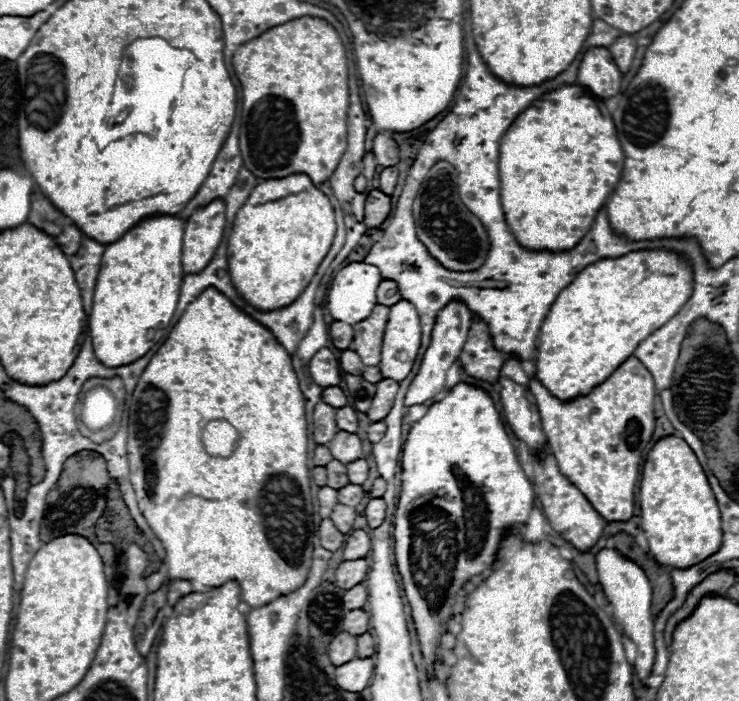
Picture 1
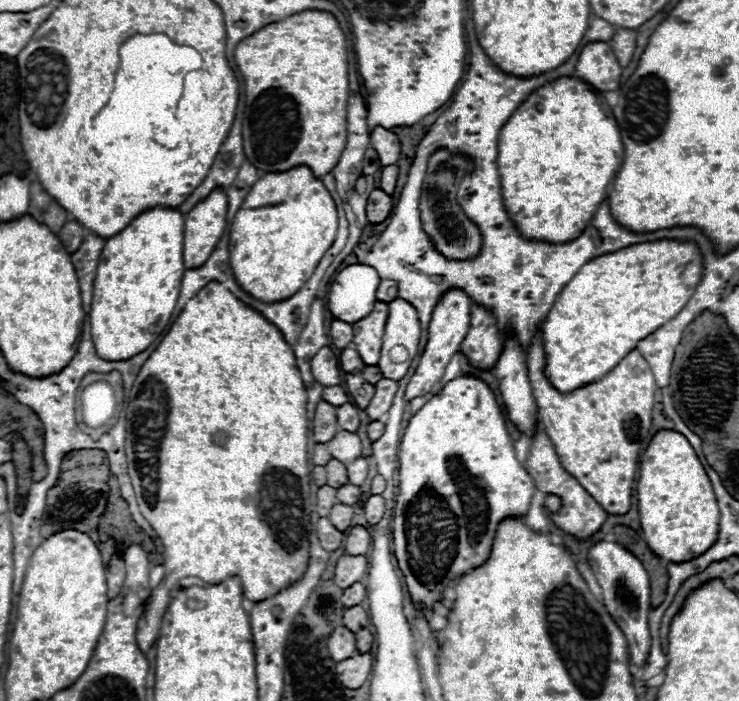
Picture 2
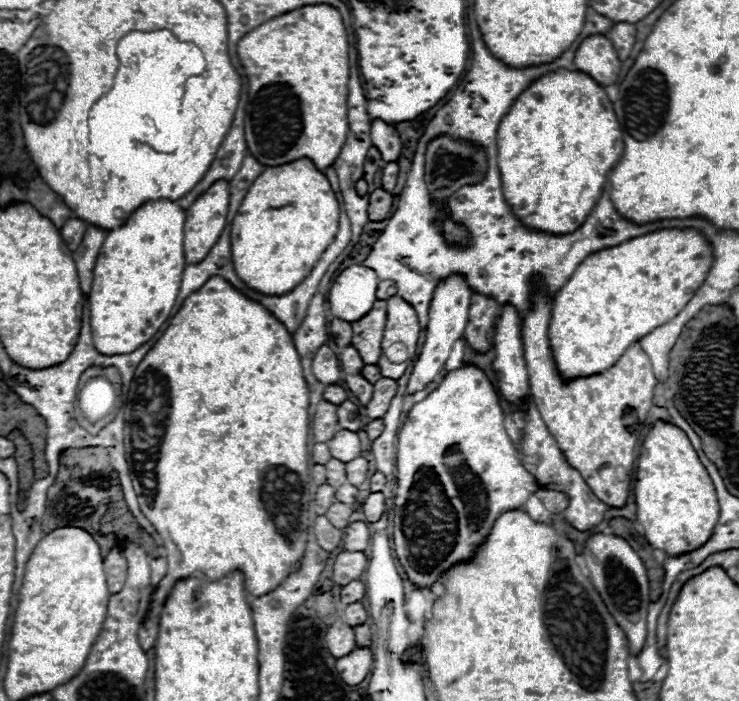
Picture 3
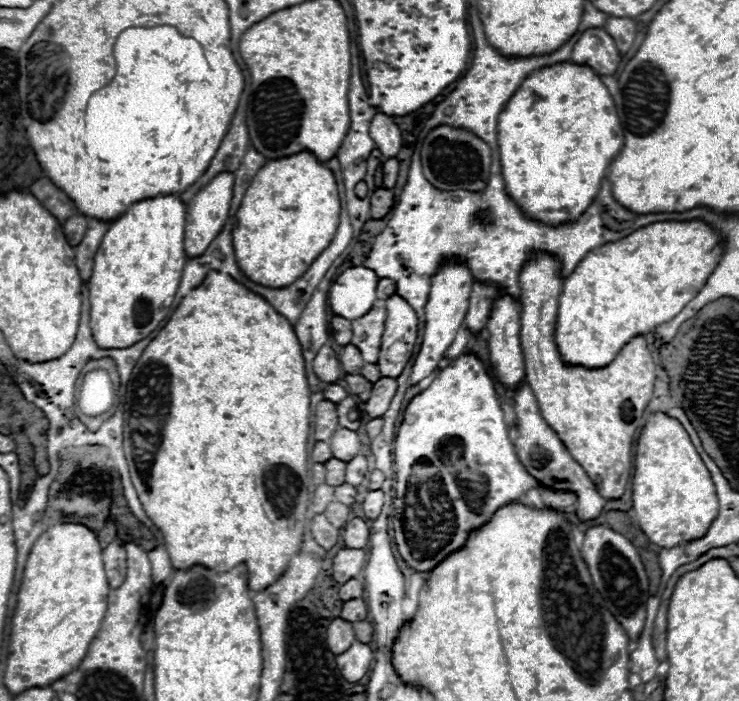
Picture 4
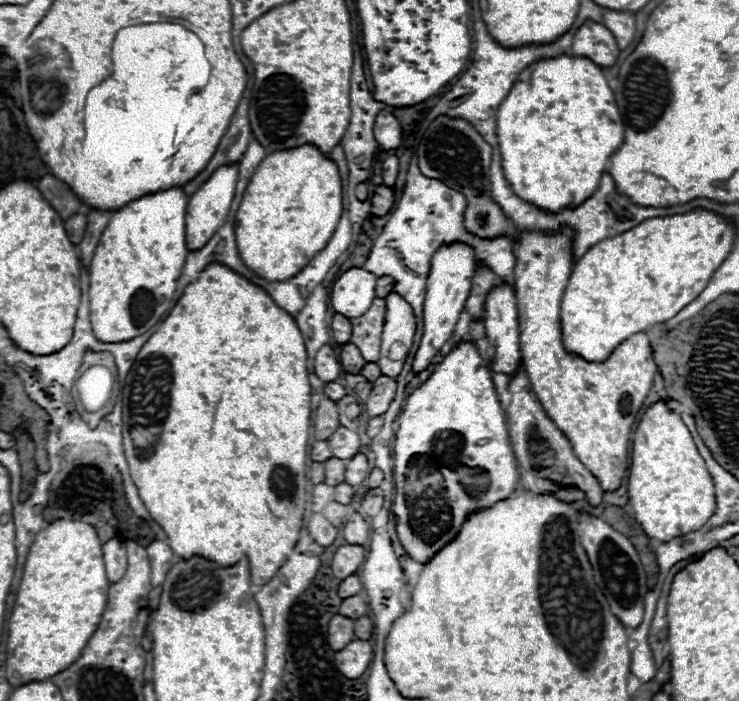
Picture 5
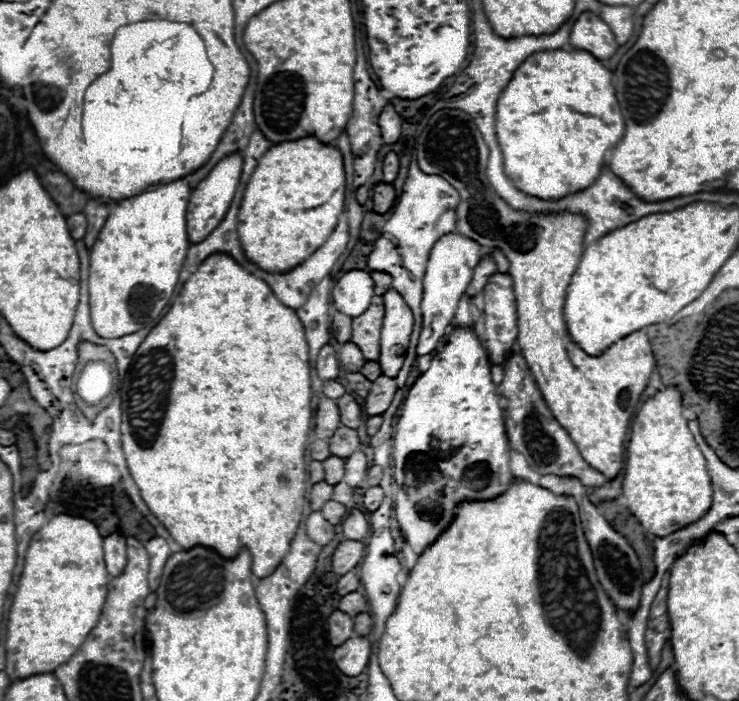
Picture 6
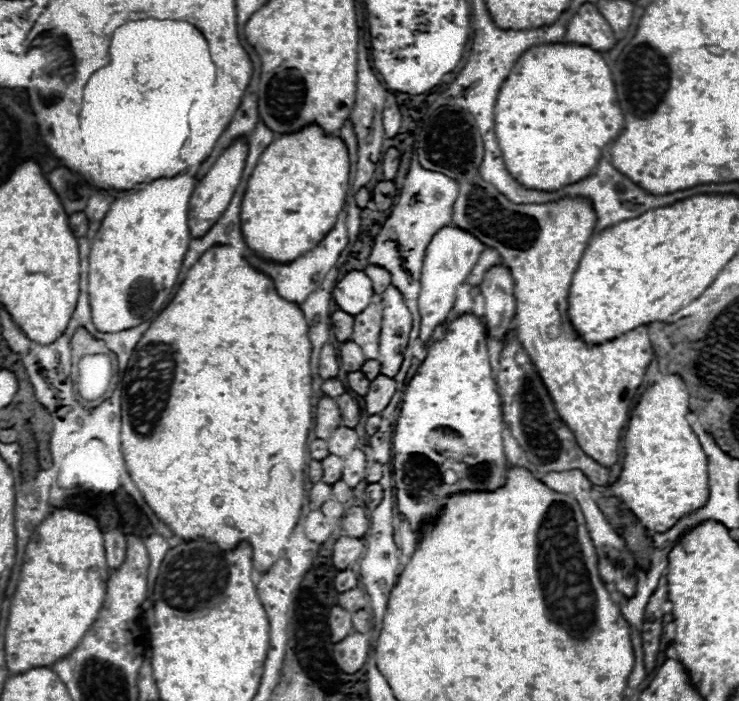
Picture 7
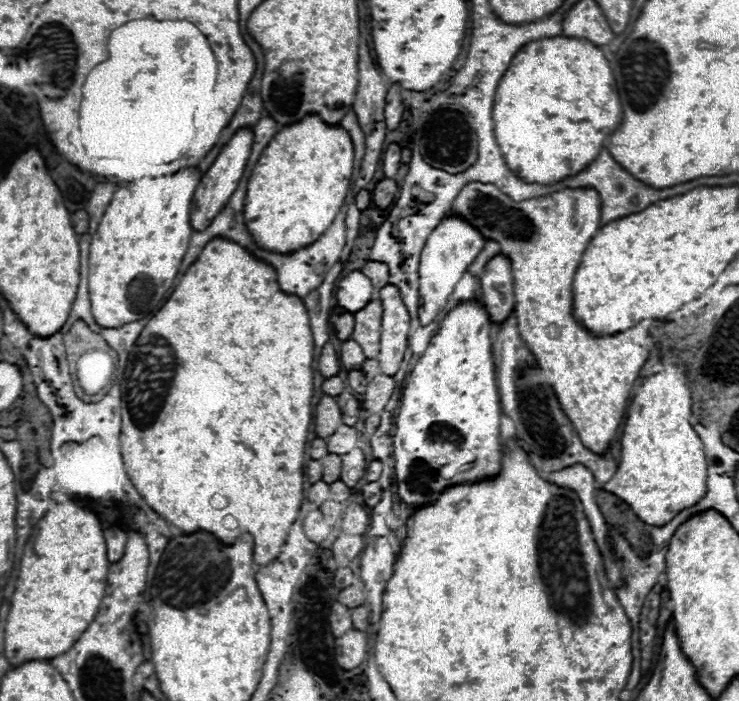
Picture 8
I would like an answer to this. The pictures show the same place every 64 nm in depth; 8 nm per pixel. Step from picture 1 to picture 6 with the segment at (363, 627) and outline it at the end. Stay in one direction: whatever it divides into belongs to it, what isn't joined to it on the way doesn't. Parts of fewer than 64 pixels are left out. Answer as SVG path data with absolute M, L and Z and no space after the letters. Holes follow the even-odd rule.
M356 590L356 592L346 594L346 596L342 596L342 598L340 598L340 610L344 610L346 614L356 616L356 614L360 614L360 612L368 610L368 602L366 602L364 594L362 594L360 590Z

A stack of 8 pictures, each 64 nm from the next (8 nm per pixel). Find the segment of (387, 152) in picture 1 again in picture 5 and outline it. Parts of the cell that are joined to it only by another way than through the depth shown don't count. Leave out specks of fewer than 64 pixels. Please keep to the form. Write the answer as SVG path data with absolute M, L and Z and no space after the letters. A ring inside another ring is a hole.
M384 108L378 116L376 116L376 140L384 150L394 150L402 144L402 128L400 122L396 120L396 116Z

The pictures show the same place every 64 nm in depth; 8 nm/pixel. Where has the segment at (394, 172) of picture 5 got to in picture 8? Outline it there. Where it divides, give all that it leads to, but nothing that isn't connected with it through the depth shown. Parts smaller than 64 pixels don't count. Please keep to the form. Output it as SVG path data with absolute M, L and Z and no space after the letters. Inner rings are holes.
M396 142L388 144L388 148L384 152L384 174L386 174L386 178L396 176L398 166L400 166L400 152L402 152L402 148Z

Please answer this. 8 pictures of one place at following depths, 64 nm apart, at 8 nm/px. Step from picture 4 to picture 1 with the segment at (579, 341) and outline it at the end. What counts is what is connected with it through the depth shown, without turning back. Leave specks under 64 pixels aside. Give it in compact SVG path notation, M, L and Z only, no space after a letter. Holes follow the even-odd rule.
M638 250L588 264L552 304L542 330L536 378L562 402L602 384L636 346L676 316L692 294L692 266L674 250Z

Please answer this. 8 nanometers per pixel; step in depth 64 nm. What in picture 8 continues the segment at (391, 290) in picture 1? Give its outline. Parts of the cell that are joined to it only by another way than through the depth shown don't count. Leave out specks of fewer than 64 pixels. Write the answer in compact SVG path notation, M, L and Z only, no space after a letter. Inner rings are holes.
M366 262L364 264L364 268L362 268L362 274L364 276L368 276L370 278L370 282L372 282L372 286L378 290L378 288L382 288L382 286L386 286L388 284L388 266L384 266L382 262Z

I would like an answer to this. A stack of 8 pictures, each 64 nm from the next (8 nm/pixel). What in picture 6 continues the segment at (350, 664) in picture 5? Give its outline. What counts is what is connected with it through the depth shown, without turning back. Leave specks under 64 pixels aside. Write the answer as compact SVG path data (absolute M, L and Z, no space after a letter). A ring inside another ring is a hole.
M352 636L344 646L334 648L334 662L340 672L346 676L358 676L370 660L372 654L372 644L364 636Z

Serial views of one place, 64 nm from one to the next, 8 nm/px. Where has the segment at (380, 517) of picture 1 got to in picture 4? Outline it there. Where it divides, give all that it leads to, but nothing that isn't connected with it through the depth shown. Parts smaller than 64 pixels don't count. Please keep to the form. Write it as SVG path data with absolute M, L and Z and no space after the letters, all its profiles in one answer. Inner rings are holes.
M372 490L366 500L364 500L364 512L366 512L366 518L374 520L378 518L380 510L382 510L382 504L384 504L384 494L382 490Z

